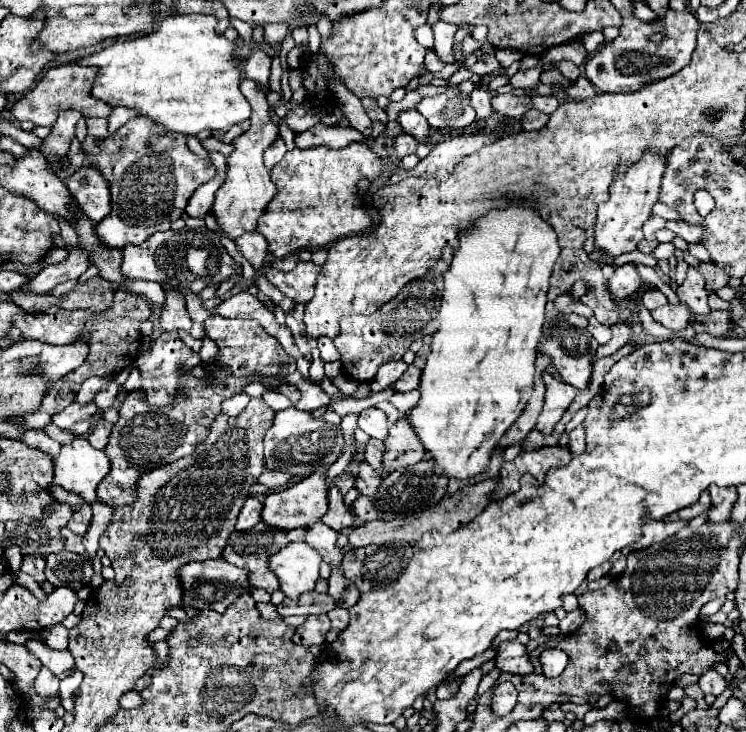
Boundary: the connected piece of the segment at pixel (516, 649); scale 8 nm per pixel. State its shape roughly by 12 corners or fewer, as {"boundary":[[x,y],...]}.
{"boundary":[[520,640],[500,644],[496,666],[502,672],[534,672]]}

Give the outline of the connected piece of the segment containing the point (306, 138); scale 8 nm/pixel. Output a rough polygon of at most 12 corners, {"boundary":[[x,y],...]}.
{"boundary":[[318,122],[296,134],[298,148],[342,148],[362,142],[352,126]]}

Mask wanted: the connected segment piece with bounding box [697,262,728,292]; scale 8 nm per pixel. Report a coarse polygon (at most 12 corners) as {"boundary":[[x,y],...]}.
{"boundary":[[701,262],[697,270],[706,277],[708,292],[728,282],[724,270],[712,262]]}

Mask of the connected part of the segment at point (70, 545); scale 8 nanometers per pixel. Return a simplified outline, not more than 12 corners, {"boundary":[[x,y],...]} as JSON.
{"boundary":[[62,528],[66,550],[74,554],[86,554],[82,536]]}

